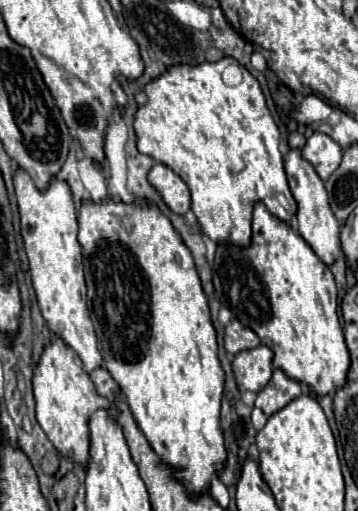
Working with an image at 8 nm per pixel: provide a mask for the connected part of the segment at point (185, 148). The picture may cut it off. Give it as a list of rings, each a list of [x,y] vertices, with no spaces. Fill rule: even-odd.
[[[224,57],[224,59],[220,59],[220,61],[218,61],[218,63],[204,63],[204,65],[198,65],[198,67],[172,67],[172,69],[170,69],[170,71],[166,71],[166,73],[164,73],[164,75],[162,75],[162,77],[160,77],[160,79],[156,79],[156,81],[152,81],[152,83],[150,83],[150,85],[146,85],[146,89],[144,89],[144,91],[146,91],[146,95],[148,95],[148,103],[146,103],[146,105],[142,105],[142,107],[140,107],[140,109],[138,109],[138,111],[136,111],[136,121],[134,121],[134,129],[136,129],[136,135],[138,135],[138,151],[140,151],[140,153],[144,153],[144,155],[150,155],[150,157],[152,157],[152,159],[154,159],[154,161],[158,161],[158,163],[164,163],[164,165],[166,165],[166,167],[170,167],[170,169],[172,169],[172,171],[174,171],[174,173],[176,173],[176,175],[180,175],[180,177],[182,177],[182,181],[184,181],[184,183],[186,183],[186,185],[188,185],[188,189],[190,189],[190,193],[192,193],[192,211],[194,211],[194,215],[196,215],[196,219],[198,219],[198,223],[200,223],[200,227],[202,227],[202,233],[204,233],[204,235],[208,235],[208,237],[210,237],[210,239],[212,239],[212,241],[214,241],[214,243],[216,243],[216,245],[222,245],[222,243],[228,243],[228,241],[230,241],[230,243],[232,243],[232,245],[238,245],[238,247],[250,247],[250,241],[252,241],[252,211],[254,211],[254,205],[256,205],[256,203],[264,203],[264,205],[266,205],[266,209],[268,209],[268,211],[270,211],[270,213],[272,213],[272,215],[274,215],[274,217],[278,217],[278,219],[280,219],[280,221],[284,221],[284,223],[292,223],[292,219],[294,219],[294,217],[296,217],[296,211],[298,211],[298,205],[296,205],[296,199],[294,199],[294,197],[292,197],[292,193],[290,193],[290,187],[288,187],[288,181],[286,181],[286,173],[284,173],[284,163],[282,163],[282,153],[280,153],[280,149],[278,149],[278,145],[280,145],[280,131],[278,131],[278,127],[276,127],[276,123],[274,123],[274,119],[272,119],[272,115],[270,115],[270,111],[268,111],[268,107],[266,107],[266,101],[264,101],[264,95],[262,95],[262,89],[260,89],[260,85],[258,85],[258,81],[256,81],[256,77],[254,77],[254,75],[250,75],[250,71],[248,71],[248,69],[246,69],[246,68],[245,68],[245,67],[243,67],[243,66],[242,66],[242,65],[240,65],[240,64],[239,64],[239,63],[238,63],[238,62],[237,62],[237,61],[234,61],[234,59],[230,59],[230,57]],[[233,64],[237,64],[237,65],[239,65],[239,66],[240,66],[240,67],[241,67],[241,69],[242,69],[242,73],[244,73],[244,81],[242,81],[242,82],[241,82],[241,83],[240,83],[240,84],[238,84],[238,85],[236,85],[236,86],[234,86],[234,85],[230,85],[230,84],[229,84],[229,85],[227,85],[227,84],[226,84],[226,83],[224,83],[224,81],[223,81],[223,79],[222,79],[222,74],[223,74],[223,72],[224,72],[224,70],[225,70],[225,69],[226,69],[226,68],[227,68],[227,67],[228,67],[228,66],[230,66],[230,65],[233,65]]]

